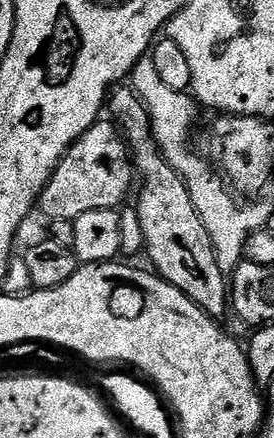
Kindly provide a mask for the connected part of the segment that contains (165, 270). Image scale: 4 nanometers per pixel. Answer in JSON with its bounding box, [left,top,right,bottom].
[107,85,231,320]

